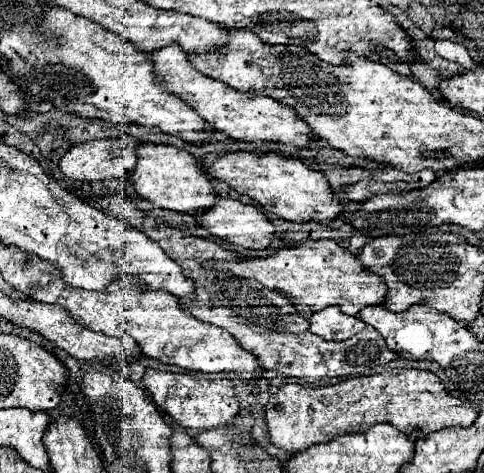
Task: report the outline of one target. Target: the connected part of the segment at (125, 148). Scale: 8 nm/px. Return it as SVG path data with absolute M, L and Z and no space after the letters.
M123 134L121 138L115 140L91 140L91 142L83 142L73 146L61 160L59 160L59 170L65 178L75 180L75 182L103 182L109 178L117 178L127 174L129 170L133 170L133 166L137 164L137 156L135 156L135 146L139 142L130 135Z

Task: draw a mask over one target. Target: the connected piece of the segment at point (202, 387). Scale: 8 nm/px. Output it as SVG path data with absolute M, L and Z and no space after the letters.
M147 370L143 376L143 386L145 392L155 400L155 404L163 412L167 412L175 424L193 432L221 428L229 424L229 420L235 418L239 410L233 392L233 382L229 378L199 378L199 376L177 374L177 372Z

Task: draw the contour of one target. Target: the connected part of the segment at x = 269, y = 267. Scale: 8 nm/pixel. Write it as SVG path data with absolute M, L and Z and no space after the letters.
M303 240L289 248L279 248L273 256L265 258L237 258L237 260L207 260L203 268L231 272L239 278L255 278L265 288L277 290L287 296L301 314L313 314L327 306L339 306L341 312L355 316L363 306L381 304L387 288L373 272L359 266L359 260L335 240Z

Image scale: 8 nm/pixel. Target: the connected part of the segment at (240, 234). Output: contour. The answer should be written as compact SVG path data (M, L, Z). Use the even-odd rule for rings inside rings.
M219 198L215 206L207 208L205 212L197 212L193 216L197 224L201 224L209 234L223 238L225 242L231 242L241 248L255 248L255 250L267 248L275 232L275 226L267 220L267 216L259 208L251 204L243 204L241 200L235 200L235 198Z

